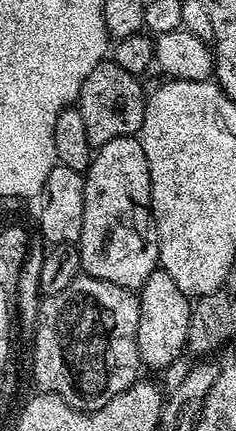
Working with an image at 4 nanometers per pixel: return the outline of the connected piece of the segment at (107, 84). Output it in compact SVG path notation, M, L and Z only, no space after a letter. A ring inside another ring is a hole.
M113 58L101 60L96 70L84 78L76 107L80 118L84 118L84 131L88 133L91 146L141 133L147 98L147 93L142 92L142 82L139 77L128 74Z

